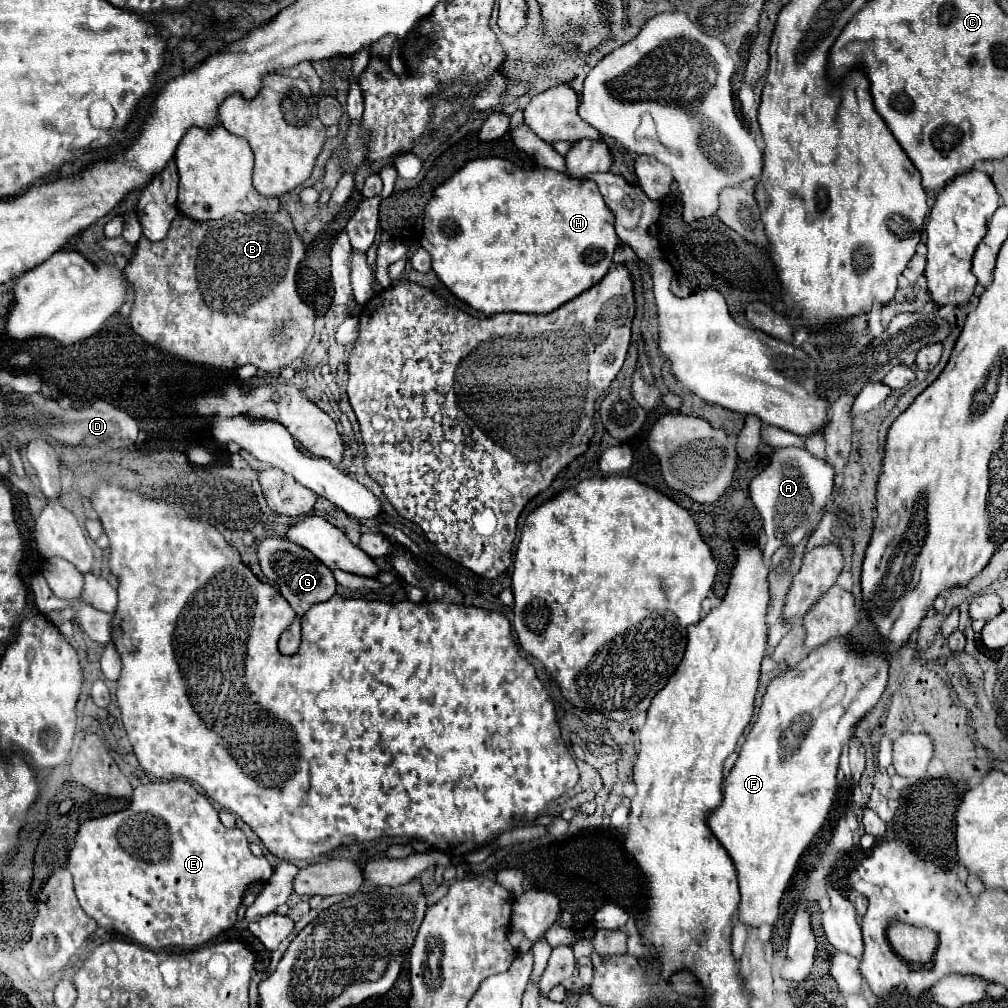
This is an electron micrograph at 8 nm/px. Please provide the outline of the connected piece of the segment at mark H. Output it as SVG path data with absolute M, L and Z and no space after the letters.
M487 157L487 159L473 159L473 163L467 163L457 171L457 175L451 175L443 185L439 185L427 203L425 209L425 227L423 227L423 239L421 247L427 249L431 255L431 267L439 281L463 303L473 307L475 311L481 311L485 315L497 315L497 313L551 313L559 309L563 303L571 301L573 297L581 295L595 283L603 279L603 275L609 271L613 265L613 251L617 247L619 239L615 235L613 227L613 213L605 205L597 185L589 179L573 179L567 177L555 169L534 166L529 169L515 167L507 159L499 157Z

